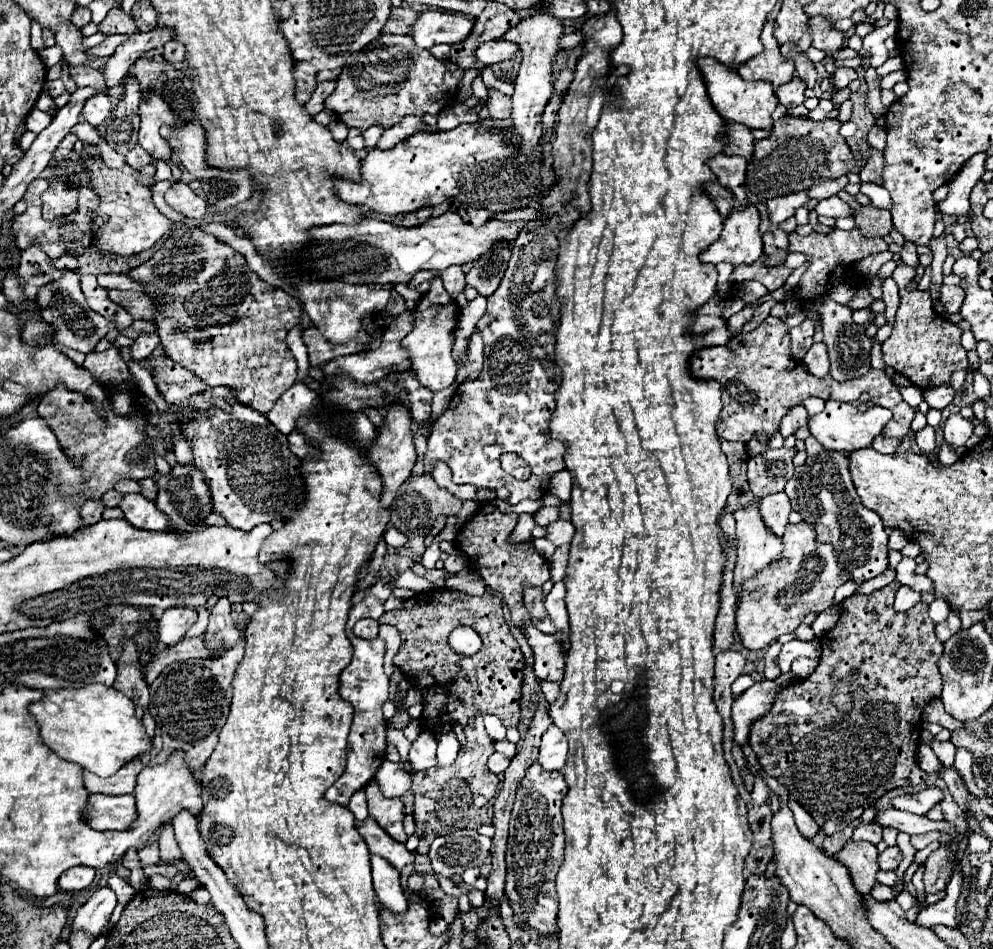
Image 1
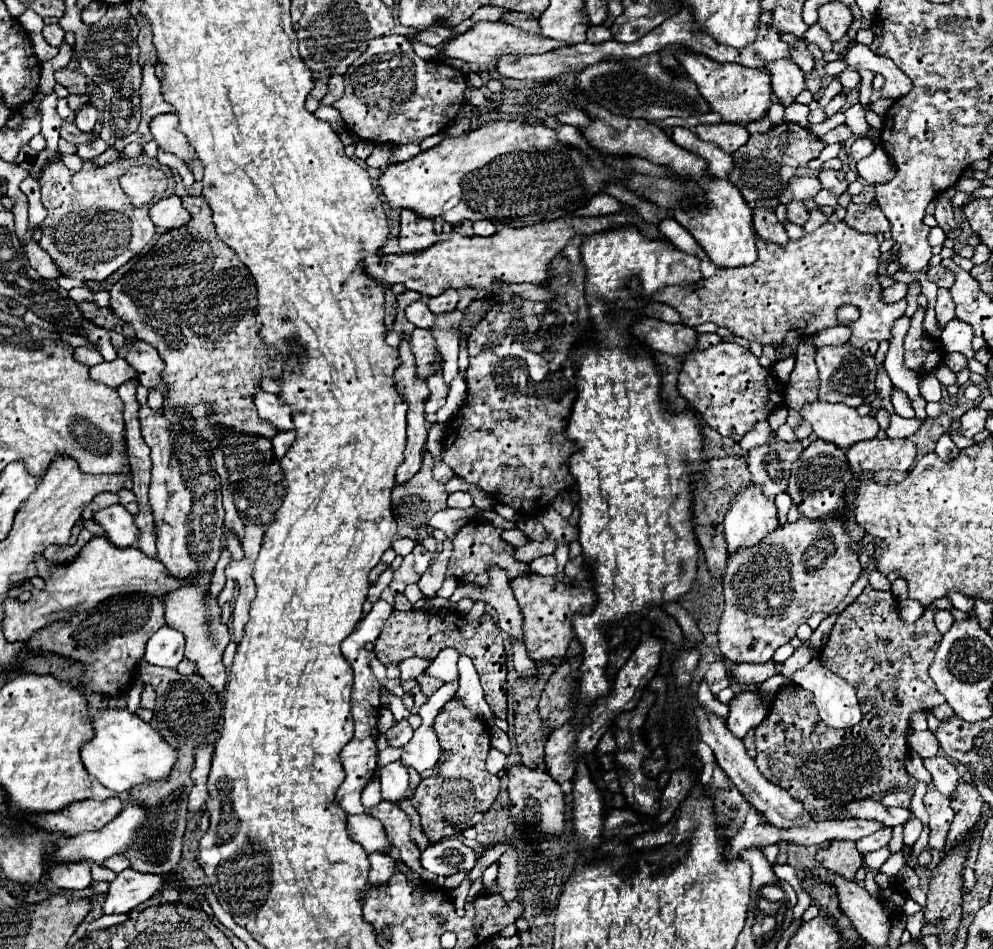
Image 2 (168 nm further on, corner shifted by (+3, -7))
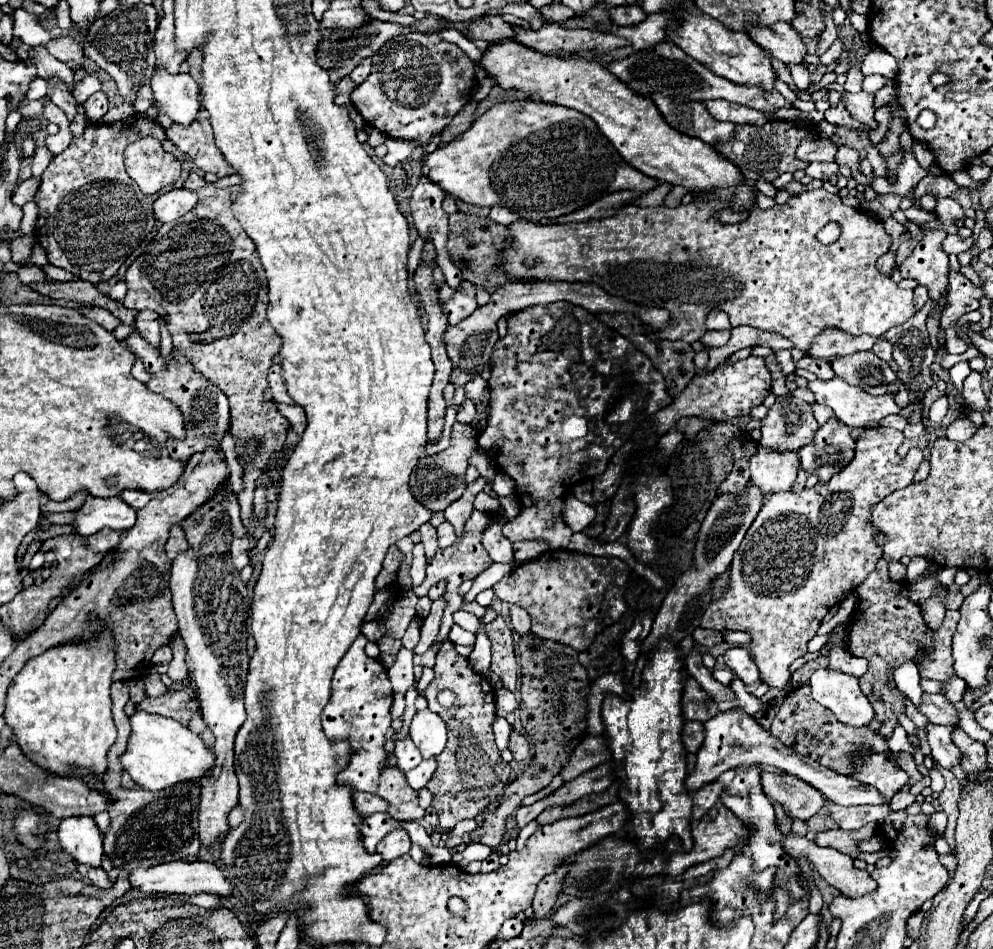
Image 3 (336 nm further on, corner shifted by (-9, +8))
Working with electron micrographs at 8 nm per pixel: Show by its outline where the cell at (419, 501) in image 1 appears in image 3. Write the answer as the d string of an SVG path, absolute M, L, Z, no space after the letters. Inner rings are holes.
M454 422L450 448L446 448L444 452L436 454L436 456L420 458L410 476L410 490L416 496L416 500L422 502L424 506L428 506L432 512L446 510L452 502L456 502L466 490L466 482L464 482L466 466L468 466L468 458L472 456L474 450L476 450L476 430L462 422Z

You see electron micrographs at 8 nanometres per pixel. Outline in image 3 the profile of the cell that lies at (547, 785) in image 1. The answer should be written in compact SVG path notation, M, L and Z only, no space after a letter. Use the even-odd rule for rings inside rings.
M512 730L508 748L512 750L514 760L518 760L518 762L528 762L528 756L530 756L530 744L528 744L528 740L526 740L522 734L518 734L516 730Z

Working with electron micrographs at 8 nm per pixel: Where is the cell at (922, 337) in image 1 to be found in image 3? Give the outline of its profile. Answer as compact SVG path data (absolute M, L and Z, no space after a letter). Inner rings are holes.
M891 251L887 252L881 256L876 263L880 272L886 276L890 276L895 266L895 253Z

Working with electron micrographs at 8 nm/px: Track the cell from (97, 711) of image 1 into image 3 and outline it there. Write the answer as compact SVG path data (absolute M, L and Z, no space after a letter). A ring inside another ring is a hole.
M134 712L130 716L130 724L132 734L126 752L120 756L120 762L140 788L158 792L180 782L200 784L202 778L210 774L214 766L214 752L212 748L206 748L200 736L190 732L186 726L172 718L148 712Z

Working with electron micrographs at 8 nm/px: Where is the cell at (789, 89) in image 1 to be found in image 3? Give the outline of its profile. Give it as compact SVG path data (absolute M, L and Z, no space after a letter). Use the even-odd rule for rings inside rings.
M776 24L776 28L760 28L760 32L752 32L750 38L784 64L802 64L802 58L806 56L806 44L790 24Z

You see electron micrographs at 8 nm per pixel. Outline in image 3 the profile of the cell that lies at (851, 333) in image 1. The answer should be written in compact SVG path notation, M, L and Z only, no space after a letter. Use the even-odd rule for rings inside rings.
M856 352L832 362L836 376L848 380L848 384L860 386L872 396L882 396L888 390L888 384L896 380L896 374L890 366L880 360L874 352Z

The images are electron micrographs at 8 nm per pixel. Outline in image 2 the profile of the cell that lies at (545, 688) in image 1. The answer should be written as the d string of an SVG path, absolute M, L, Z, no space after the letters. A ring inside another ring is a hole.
M512 641L512 645L514 645L514 667L520 673L520 677L522 679L536 679L538 677L538 669L536 669L536 663L528 657L524 643Z

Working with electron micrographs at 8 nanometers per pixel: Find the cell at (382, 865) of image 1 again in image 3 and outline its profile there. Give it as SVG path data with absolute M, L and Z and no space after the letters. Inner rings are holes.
M404 828L390 830L380 842L378 842L378 854L384 858L384 862L390 862L410 850L410 836Z

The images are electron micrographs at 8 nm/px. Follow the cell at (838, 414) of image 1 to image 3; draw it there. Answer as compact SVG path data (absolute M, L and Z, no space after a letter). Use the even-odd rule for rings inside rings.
M834 376L832 380L814 380L808 382L808 388L814 392L814 398L818 404L826 404L834 410L834 416L844 422L850 428L866 428L866 426L878 426L878 422L890 414L898 414L900 408L894 402L894 396L884 394L884 396L872 396L864 392L860 386L852 386L846 380L840 380Z

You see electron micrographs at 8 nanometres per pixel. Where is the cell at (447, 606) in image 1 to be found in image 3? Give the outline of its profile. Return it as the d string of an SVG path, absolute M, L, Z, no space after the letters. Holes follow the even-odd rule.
M498 616L494 622L486 624L486 634L492 642L490 670L502 678L506 690L514 692L516 682L518 682L518 664L514 656L514 646L512 646L512 630L508 628L506 620Z

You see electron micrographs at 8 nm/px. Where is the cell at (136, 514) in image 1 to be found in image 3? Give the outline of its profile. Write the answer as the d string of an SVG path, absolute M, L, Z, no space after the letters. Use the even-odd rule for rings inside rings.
M118 496L114 498L86 498L84 504L76 510L74 530L80 536L92 536L104 526L114 530L130 530L136 524L136 510L122 502Z

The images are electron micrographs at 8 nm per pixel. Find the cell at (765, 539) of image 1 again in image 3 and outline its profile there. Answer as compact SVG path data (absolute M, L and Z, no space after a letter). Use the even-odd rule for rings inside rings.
M760 446L758 452L750 458L752 484L762 488L766 494L788 492L796 480L798 468L800 468L798 452L782 454Z

